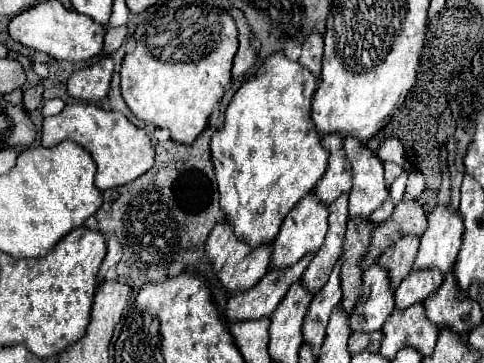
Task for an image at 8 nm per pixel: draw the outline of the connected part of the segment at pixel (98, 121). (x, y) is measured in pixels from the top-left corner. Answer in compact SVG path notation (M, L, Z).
M67 104L61 114L43 120L43 146L53 148L65 140L77 142L93 156L97 164L95 186L101 192L137 180L155 162L155 150L145 130L133 126L121 112L107 112L103 108L97 108L95 104Z

